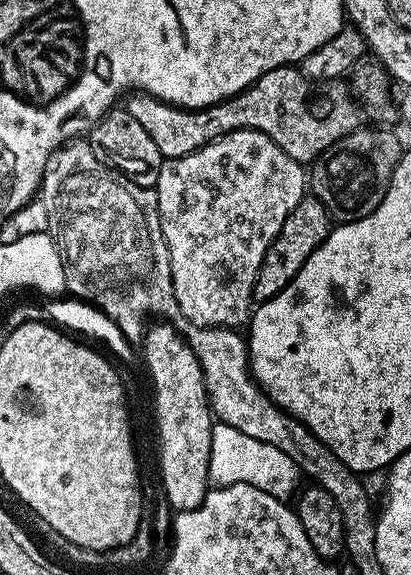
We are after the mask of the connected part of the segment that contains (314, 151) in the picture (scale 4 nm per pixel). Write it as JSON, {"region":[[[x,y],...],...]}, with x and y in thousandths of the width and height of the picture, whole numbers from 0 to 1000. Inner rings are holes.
{"region":[[[676,115],[645,125],[645,132],[628,136],[613,150],[599,150],[584,163],[572,163],[543,177],[501,184],[487,191],[450,191],[443,184],[416,184],[409,177],[375,170],[370,163],[345,160],[311,162],[304,170],[304,188],[314,195],[314,202],[324,202],[343,214],[343,223],[353,223],[353,230],[363,230],[372,250],[382,250],[382,264],[392,264],[392,271],[401,278],[460,271],[460,264],[479,264],[499,250],[526,247],[557,230],[623,226],[655,237],[655,243],[664,243],[664,250],[684,256],[713,278],[723,278],[732,285],[754,285],[779,275],[813,247],[830,243],[842,233],[856,233],[861,226],[876,224],[876,179],[856,169],[842,148],[820,148],[830,146],[798,148],[793,151],[798,157],[786,157],[779,163],[747,163],[752,141],[727,118]]]}

